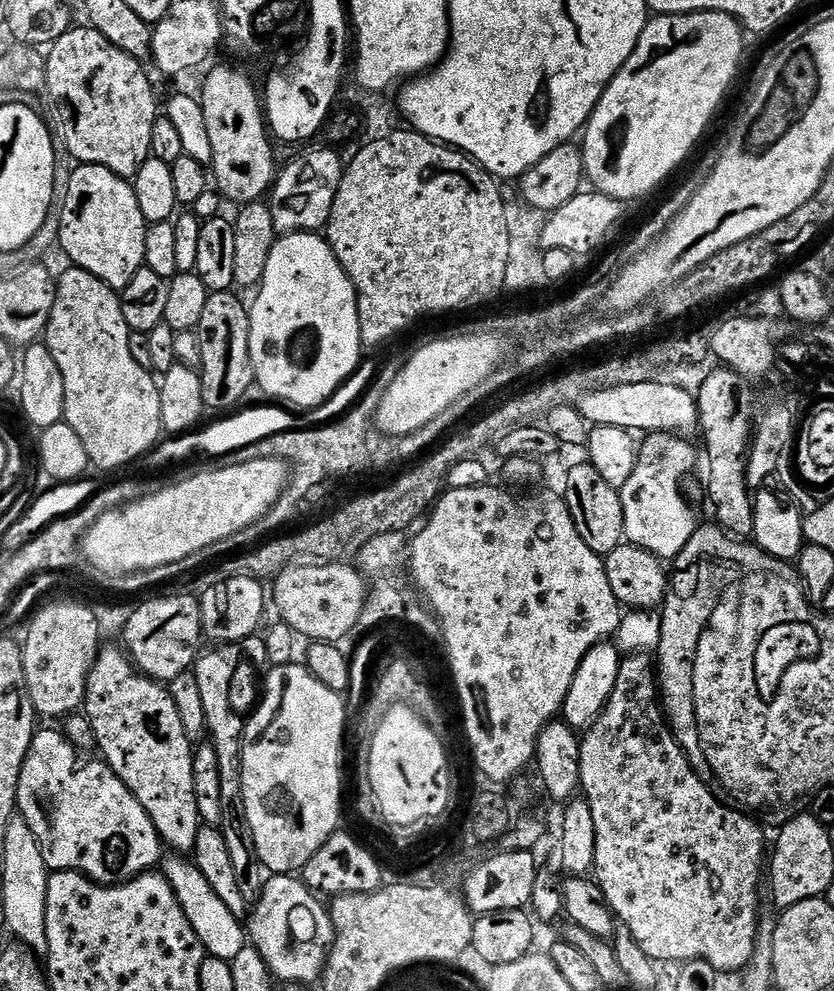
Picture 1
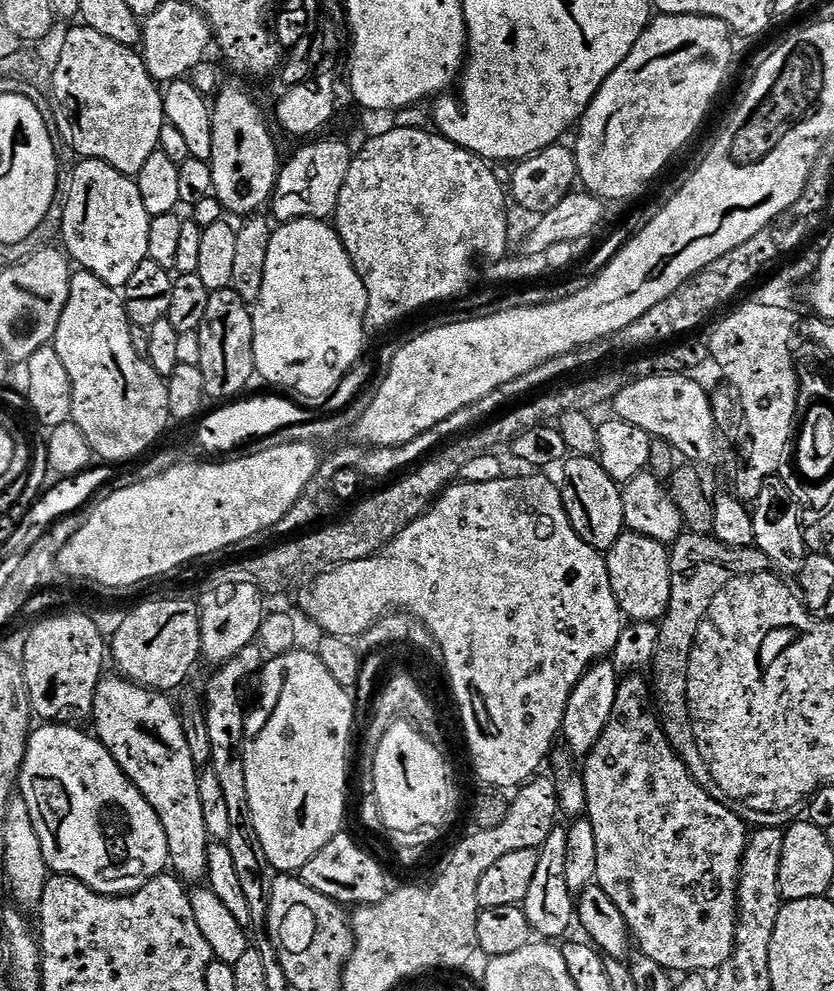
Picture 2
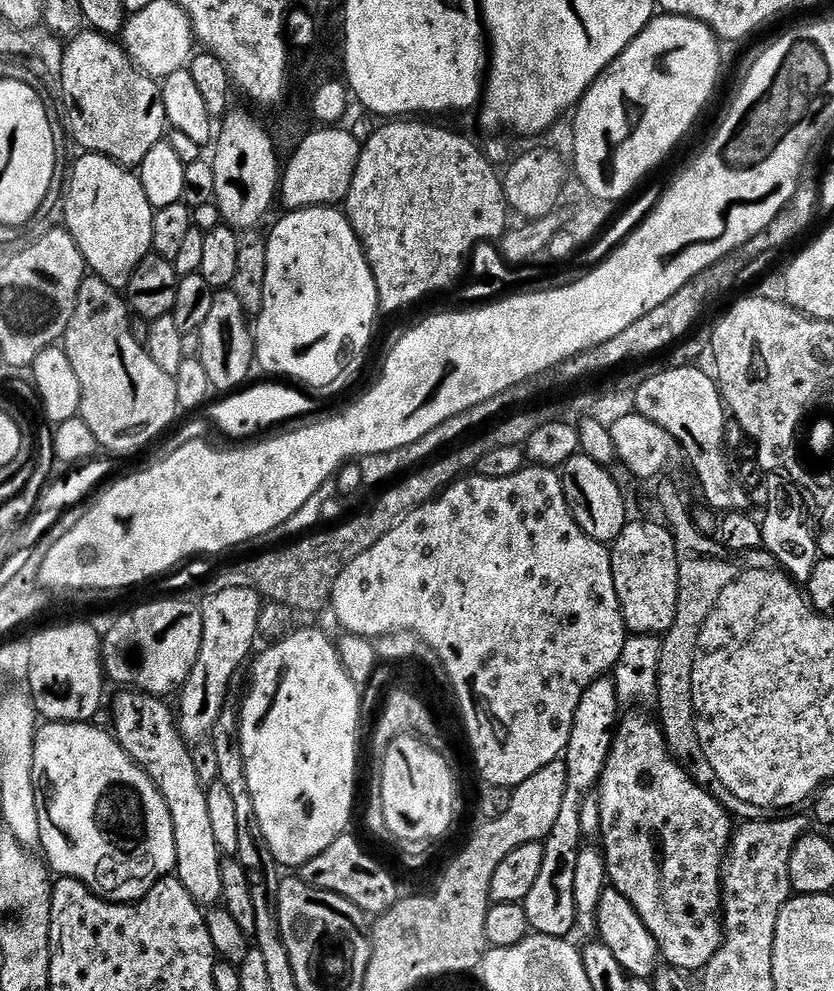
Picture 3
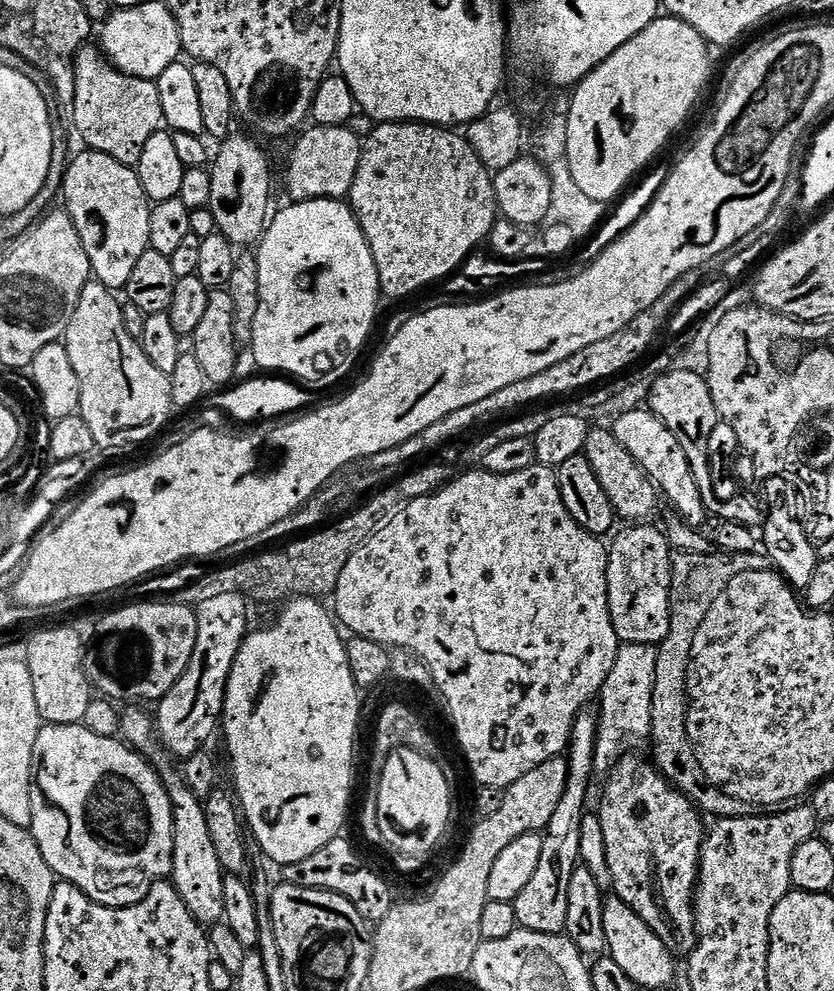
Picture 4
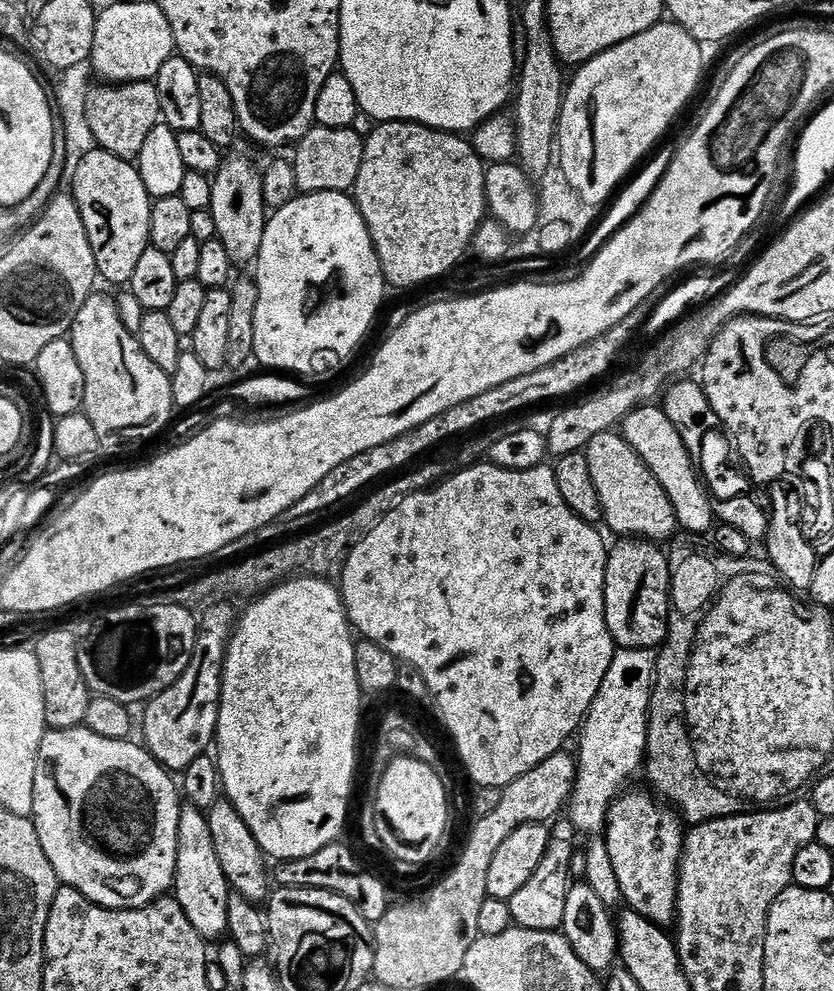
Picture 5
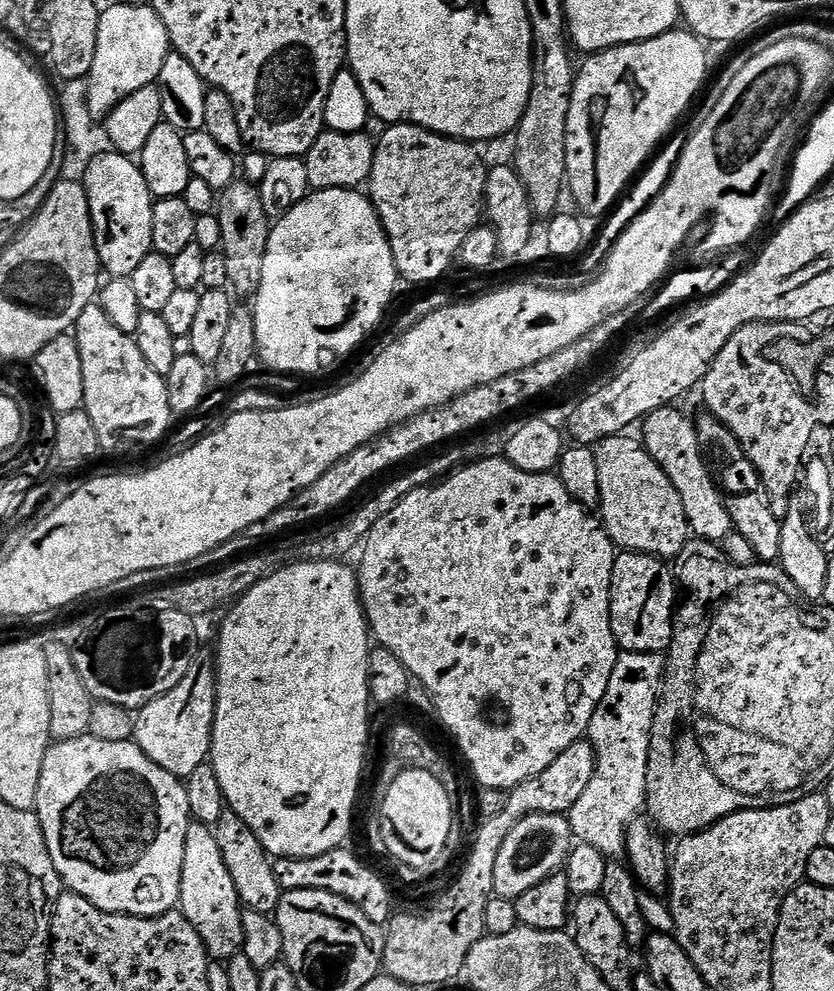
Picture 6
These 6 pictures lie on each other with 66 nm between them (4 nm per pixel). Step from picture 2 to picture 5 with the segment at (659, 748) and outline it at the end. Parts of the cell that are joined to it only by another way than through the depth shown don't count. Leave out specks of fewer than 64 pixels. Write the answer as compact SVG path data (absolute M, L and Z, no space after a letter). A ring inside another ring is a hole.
M628 790L613 803L608 811L606 843L610 862L614 862L614 874L618 874L623 903L652 923L668 926L678 916L686 828L681 817L667 803L648 792Z

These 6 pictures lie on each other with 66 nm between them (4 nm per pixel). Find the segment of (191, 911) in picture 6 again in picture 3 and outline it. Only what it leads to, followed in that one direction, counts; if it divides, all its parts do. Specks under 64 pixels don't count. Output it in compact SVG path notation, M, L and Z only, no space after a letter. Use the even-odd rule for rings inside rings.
M124 690L119 693L110 709L110 724L114 729L117 743L124 748L128 757L142 768L145 774L156 784L172 819L174 830L174 850L176 851L176 866L174 875L176 879L186 886L186 890L196 899L197 904L207 906L221 899L220 890L222 876L220 874L220 861L222 853L214 842L214 830L210 827L210 814L206 811L206 788L196 776L192 753L185 739L177 728L177 719L173 709L168 709L159 696L146 696L143 692Z

